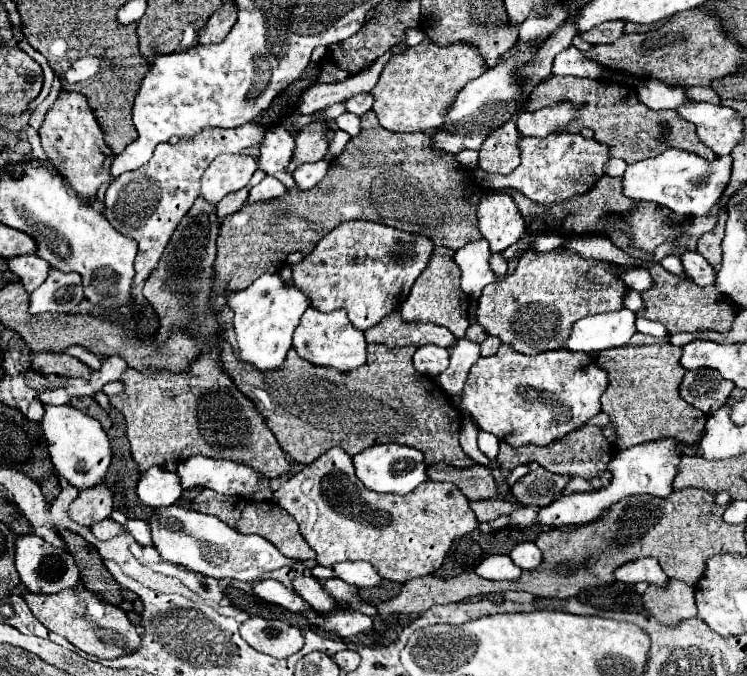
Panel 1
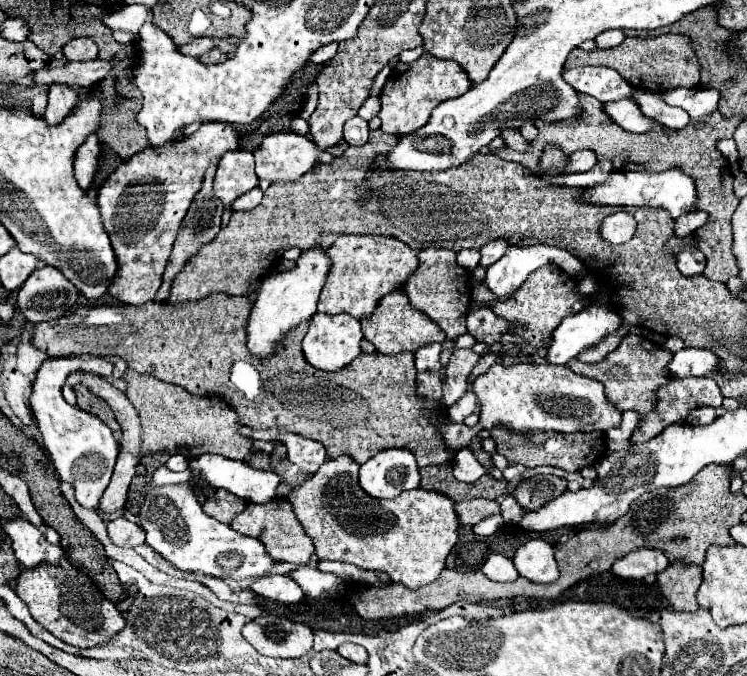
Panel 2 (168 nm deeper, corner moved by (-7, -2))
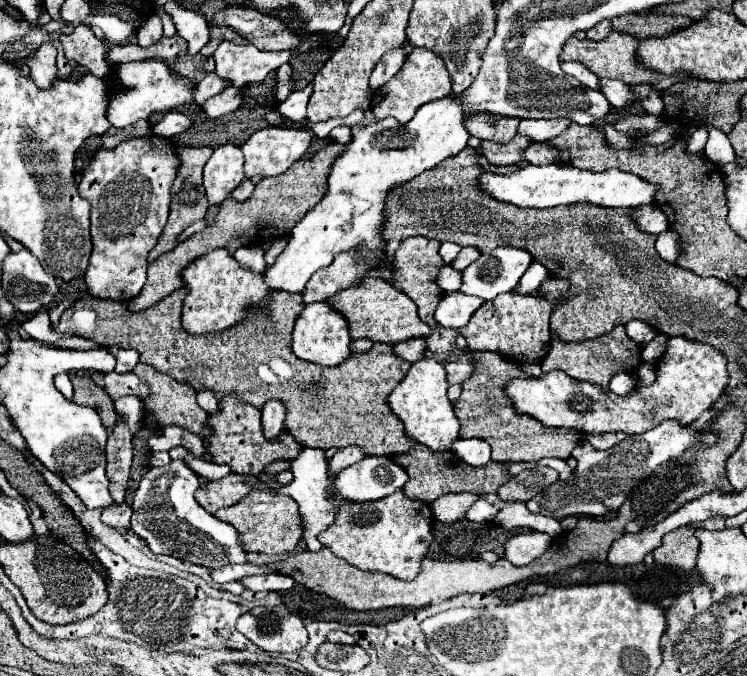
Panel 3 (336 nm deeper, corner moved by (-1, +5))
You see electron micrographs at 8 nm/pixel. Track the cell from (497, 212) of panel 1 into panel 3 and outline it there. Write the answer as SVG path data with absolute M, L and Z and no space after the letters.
M465 246L465 248L461 248L461 252L459 252L459 256L455 258L455 262L451 264L453 268L457 268L457 270L465 270L471 262L475 262L477 260L477 256L479 256L481 252L477 250L477 248L469 248L469 246Z

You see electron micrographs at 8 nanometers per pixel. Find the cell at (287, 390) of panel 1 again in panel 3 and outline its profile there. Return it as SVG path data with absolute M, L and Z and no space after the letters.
M179 288L167 298L159 300L155 306L141 310L141 312L131 312L125 302L115 302L115 300L99 300L99 298L85 298L77 300L71 304L63 314L61 320L55 328L59 334L77 334L81 338L93 340L97 346L119 346L119 348L131 348L139 352L139 362L145 362L153 366L155 370L169 374L177 382L185 382L187 386L199 390L207 388L215 392L217 400L223 400L225 396L235 396L255 408L263 408L265 402L269 400L281 400L287 410L285 418L285 428L299 440L299 444L309 446L309 448L319 448L325 452L341 450L345 446L357 444L363 448L365 454L405 454L413 446L417 446L409 436L403 432L403 422L393 416L387 396L393 392L395 386L403 380L403 376L409 370L409 362L399 360L395 356L393 348L389 344L373 344L373 348L365 354L351 354L343 364L335 368L319 368L311 362L299 360L291 352L291 330L295 326L295 320L305 308L305 302L301 294L289 294L289 292L269 292L263 302L247 308L245 318L223 330L223 332L211 332L211 334L201 334L193 336L187 334L185 328L181 326L181 314L183 314L183 298L187 296L187 288Z

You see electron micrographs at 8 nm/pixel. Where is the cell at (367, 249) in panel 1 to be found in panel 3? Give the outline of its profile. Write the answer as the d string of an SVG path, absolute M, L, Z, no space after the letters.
M341 252L327 268L321 268L311 276L303 292L303 300L305 304L325 302L337 292L355 286L367 276L369 270L369 260L363 260L357 252Z

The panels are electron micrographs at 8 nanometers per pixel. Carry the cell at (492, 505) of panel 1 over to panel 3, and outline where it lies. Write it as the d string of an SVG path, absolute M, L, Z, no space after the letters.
M445 494L431 502L431 510L439 522L457 522L463 520L467 510L479 500L475 494Z

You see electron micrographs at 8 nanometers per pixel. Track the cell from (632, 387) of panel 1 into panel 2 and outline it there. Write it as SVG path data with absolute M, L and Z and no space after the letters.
M625 335L625 339L619 343L619 347L615 351L611 351L601 363L583 363L579 359L571 359L569 363L565 363L565 367L569 367L577 375L601 381L609 403L617 405L617 409L621 409L621 411L635 409L643 417L653 409L655 389L659 385L671 381L669 369L667 369L671 355L673 353L661 349L659 345L647 341L639 335Z

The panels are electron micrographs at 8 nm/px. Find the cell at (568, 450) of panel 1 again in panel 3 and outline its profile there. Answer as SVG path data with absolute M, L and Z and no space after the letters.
M475 352L475 370L467 382L463 382L461 398L455 404L455 414L461 422L461 438L487 440L495 462L531 462L541 458L567 460L573 448L583 440L583 432L569 428L547 428L533 416L517 414L511 400L505 396L503 386L507 380L527 376L511 360L505 360L495 352Z

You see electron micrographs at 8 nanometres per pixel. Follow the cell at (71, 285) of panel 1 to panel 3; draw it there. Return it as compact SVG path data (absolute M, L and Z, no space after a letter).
M23 248L21 252L11 252L7 256L7 260L3 262L3 292L5 292L5 298L19 312L35 314L37 310L49 306L55 300L55 296L59 292L59 286L57 286L55 278L43 270L39 260L29 250Z

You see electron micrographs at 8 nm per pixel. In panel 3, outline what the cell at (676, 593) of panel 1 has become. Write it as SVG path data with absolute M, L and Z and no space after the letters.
M681 526L663 536L663 544L655 548L653 558L655 564L689 572L695 568L697 552L699 552L699 540L695 538L695 528Z

